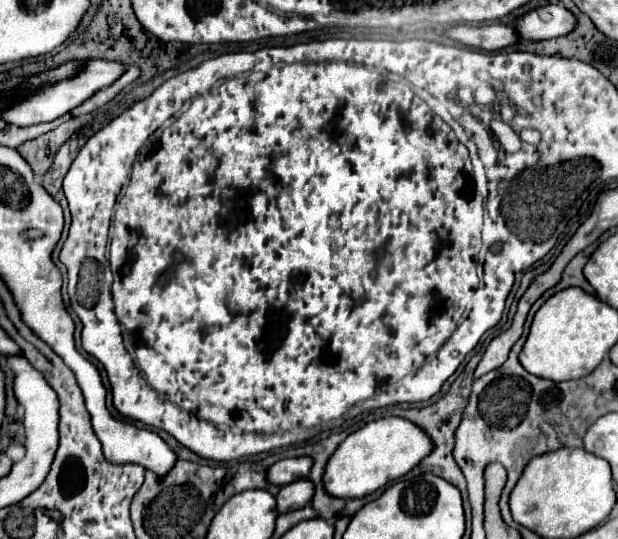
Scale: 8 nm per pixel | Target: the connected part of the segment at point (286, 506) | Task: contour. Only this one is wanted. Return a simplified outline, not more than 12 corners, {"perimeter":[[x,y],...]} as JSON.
{"perimeter":[[299,479],[277,493],[277,511],[309,505],[313,483]]}

